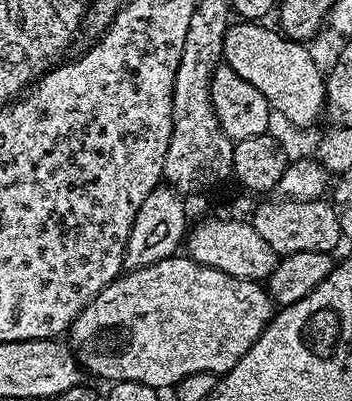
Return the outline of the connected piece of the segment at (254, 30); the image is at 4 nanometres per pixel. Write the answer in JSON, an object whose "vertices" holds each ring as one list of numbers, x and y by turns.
{"vertices":[[231,22,225,30,222,63,227,64,249,86,257,86,267,100,272,113,284,116,291,124,307,128,315,124,325,112,327,85,324,69,319,69,313,53,306,43,289,40,274,27,263,28,259,22]]}

